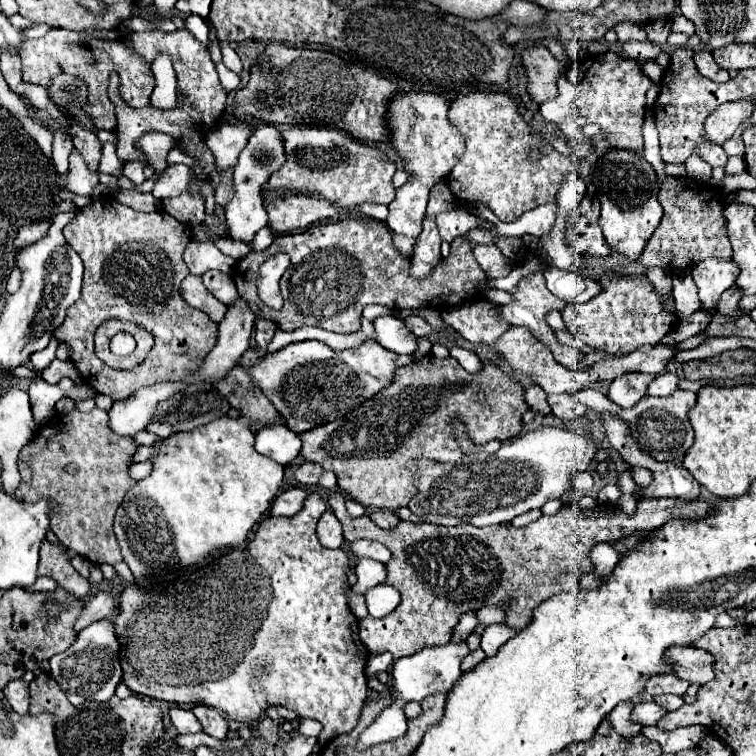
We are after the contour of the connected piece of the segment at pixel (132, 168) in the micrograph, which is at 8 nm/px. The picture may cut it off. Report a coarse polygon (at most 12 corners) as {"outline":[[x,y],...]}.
{"outline":[[143,163],[125,165],[125,177],[135,185],[145,181]]}

